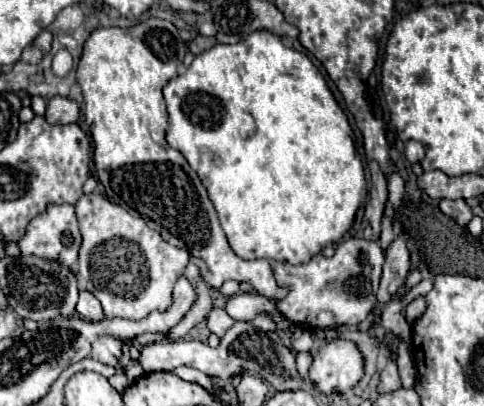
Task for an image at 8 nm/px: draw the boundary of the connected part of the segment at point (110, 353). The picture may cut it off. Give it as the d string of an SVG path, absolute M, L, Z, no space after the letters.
M100 336L92 342L92 358L102 364L116 366L120 354L122 354L122 342L118 338Z

